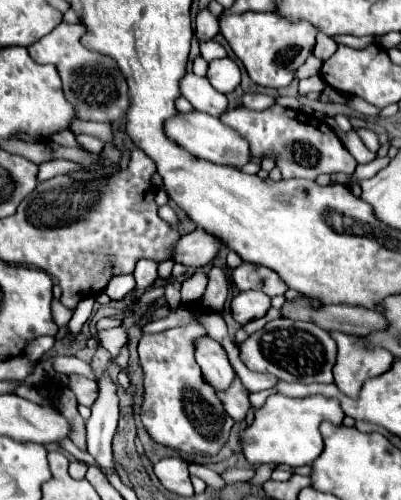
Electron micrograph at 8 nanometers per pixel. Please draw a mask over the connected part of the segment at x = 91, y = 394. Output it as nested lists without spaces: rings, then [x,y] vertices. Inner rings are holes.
[[[71,373],[69,375],[73,379],[73,391],[75,391],[75,397],[79,401],[79,405],[85,405],[85,407],[93,407],[93,403],[97,401],[99,397],[99,385],[93,381],[93,379],[87,379],[85,375],[77,375],[77,373]]]

